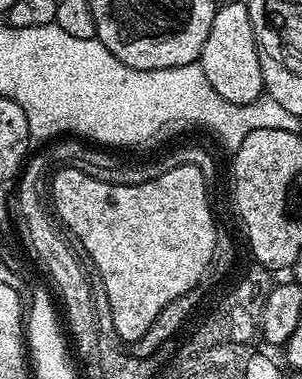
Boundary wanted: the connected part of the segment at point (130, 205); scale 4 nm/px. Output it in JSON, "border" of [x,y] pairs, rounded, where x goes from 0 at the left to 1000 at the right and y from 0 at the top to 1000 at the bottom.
{"border":[[[632,430],[579,435],[520,472],[430,491],[328,480],[278,454],[225,443],[199,446],[175,464],[172,551],[199,594],[265,639],[301,686],[315,686],[315,707],[328,707],[328,728],[341,728],[341,760],[354,760],[368,844],[404,905],[454,902],[460,887],[513,855],[513,834],[526,834],[566,792],[629,773],[639,752],[675,728],[692,689],[695,697],[709,689],[725,633],[719,596],[705,588],[705,554],[692,546],[689,496],[659,443]]]}

